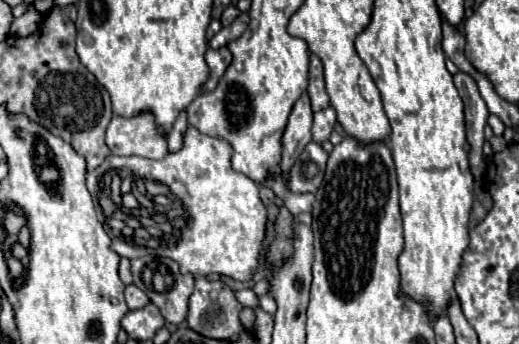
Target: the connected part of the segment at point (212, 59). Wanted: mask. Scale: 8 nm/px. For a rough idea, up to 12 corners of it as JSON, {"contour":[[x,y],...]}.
{"contour":[[228,47],[208,49],[206,65],[210,77],[202,93],[216,89],[220,77],[228,69],[232,55]]}

